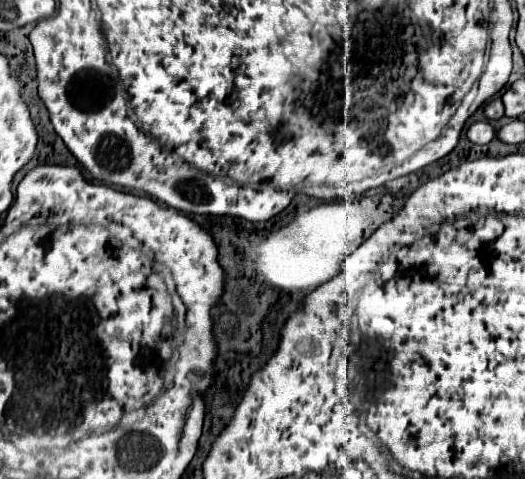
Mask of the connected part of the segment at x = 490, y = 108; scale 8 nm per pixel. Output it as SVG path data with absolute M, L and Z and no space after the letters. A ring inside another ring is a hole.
M498 96L492 98L492 100L484 106L484 114L486 114L486 118L490 118L490 120L502 118L502 116L504 116L504 104L502 104L502 100L500 100Z

